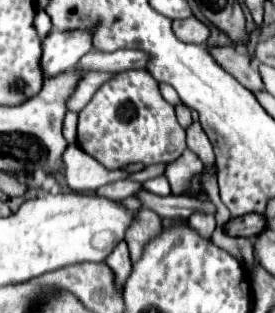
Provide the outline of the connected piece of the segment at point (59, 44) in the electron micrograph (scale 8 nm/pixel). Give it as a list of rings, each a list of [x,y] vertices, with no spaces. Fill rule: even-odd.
[[[87,30],[51,32],[43,42],[43,72],[45,76],[57,76],[77,66],[77,62],[93,50],[93,36]]]

